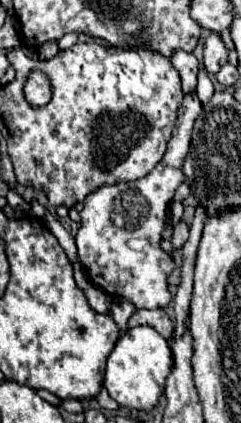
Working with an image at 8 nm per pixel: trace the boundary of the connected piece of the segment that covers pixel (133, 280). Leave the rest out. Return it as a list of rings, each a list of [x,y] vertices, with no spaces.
[[[197,91],[185,93],[179,117],[161,163],[143,179],[105,185],[97,193],[87,195],[81,211],[81,227],[75,235],[77,255],[89,281],[113,297],[125,297],[137,309],[157,309],[171,301],[167,289],[167,275],[173,271],[173,259],[159,249],[161,233],[165,229],[165,211],[173,199],[175,189],[183,183],[183,159],[189,149],[191,129],[201,113]]]

